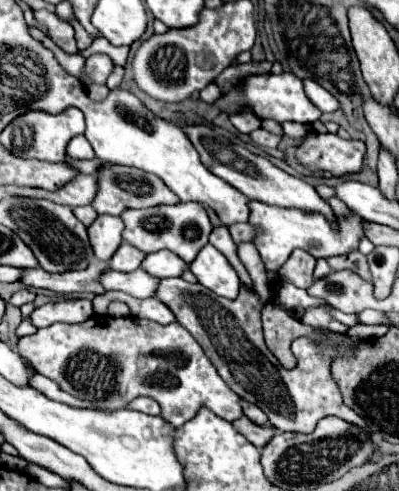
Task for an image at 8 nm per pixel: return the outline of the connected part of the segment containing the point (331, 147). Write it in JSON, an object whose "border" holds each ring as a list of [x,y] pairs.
{"border":[[[308,133],[296,149],[296,161],[310,173],[328,171],[334,177],[360,173],[364,165],[366,145],[362,141],[346,141],[330,133]]]}

